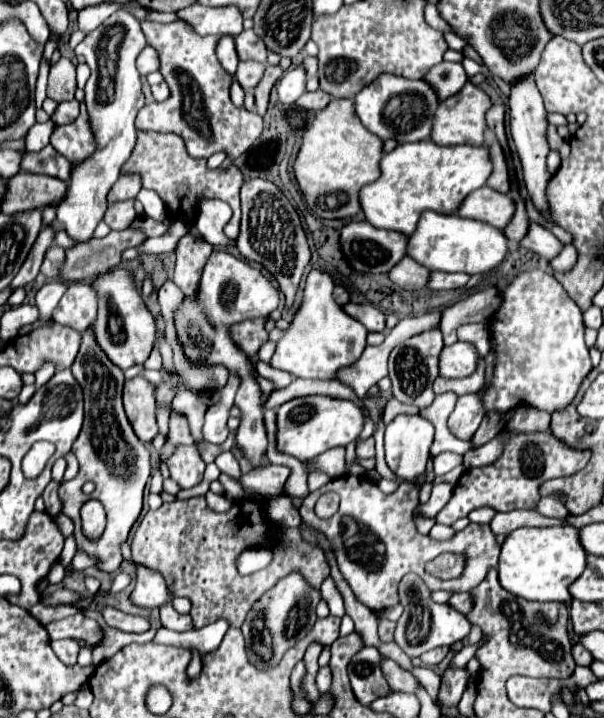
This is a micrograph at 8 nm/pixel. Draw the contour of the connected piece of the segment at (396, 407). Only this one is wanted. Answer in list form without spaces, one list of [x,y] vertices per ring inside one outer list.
[[[389,398],[387,406],[385,406],[385,412],[383,412],[383,422],[387,424],[397,414],[417,414],[417,408],[415,406],[407,406],[403,402],[397,402],[397,398]]]

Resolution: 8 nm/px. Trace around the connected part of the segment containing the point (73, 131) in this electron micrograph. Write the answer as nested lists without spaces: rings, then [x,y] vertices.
[[[81,102],[81,114],[77,120],[65,126],[55,126],[51,134],[51,146],[71,162],[71,166],[77,166],[79,162],[85,162],[93,150],[97,150],[97,142],[93,138],[93,128],[89,126],[89,112],[85,108],[85,102]]]

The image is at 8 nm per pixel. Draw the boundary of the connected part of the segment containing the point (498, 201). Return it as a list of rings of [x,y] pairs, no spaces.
[[[483,186],[481,190],[469,194],[465,198],[463,206],[457,210],[463,218],[473,218],[487,222],[499,230],[503,230],[513,214],[515,214],[515,202],[509,194],[497,194],[497,190],[489,190],[489,186]]]

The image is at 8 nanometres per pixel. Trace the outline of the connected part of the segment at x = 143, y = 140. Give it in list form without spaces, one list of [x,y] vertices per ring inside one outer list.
[[[139,132],[137,146],[123,166],[123,172],[139,172],[143,178],[143,188],[155,190],[161,200],[167,206],[167,216],[191,222],[194,220],[198,210],[199,198],[219,198],[227,202],[233,210],[231,220],[225,226],[225,236],[235,240],[239,234],[239,188],[243,186],[245,176],[235,168],[229,166],[227,170],[207,170],[207,160],[203,158],[191,158],[185,150],[183,140],[177,134],[157,134],[157,132]]]

